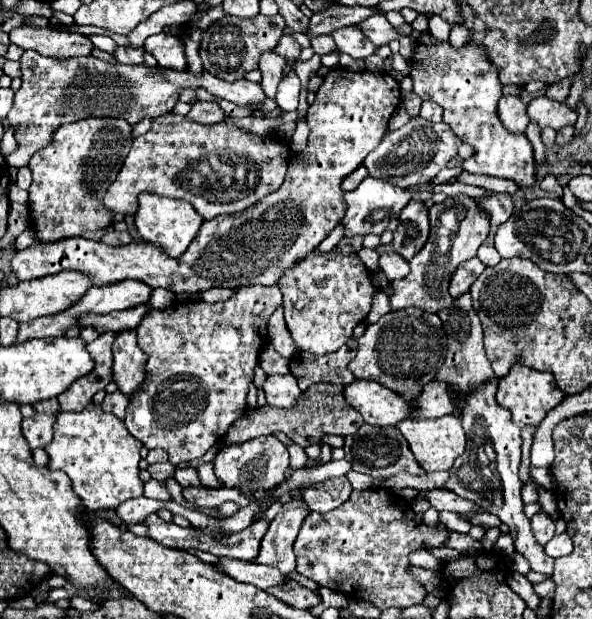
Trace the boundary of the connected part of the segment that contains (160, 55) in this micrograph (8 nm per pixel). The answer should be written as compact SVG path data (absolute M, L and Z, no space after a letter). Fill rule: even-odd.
M166 33L152 35L146 39L144 49L146 53L154 55L158 67L184 71L184 51L180 51L180 39L176 39L174 35L166 35Z

